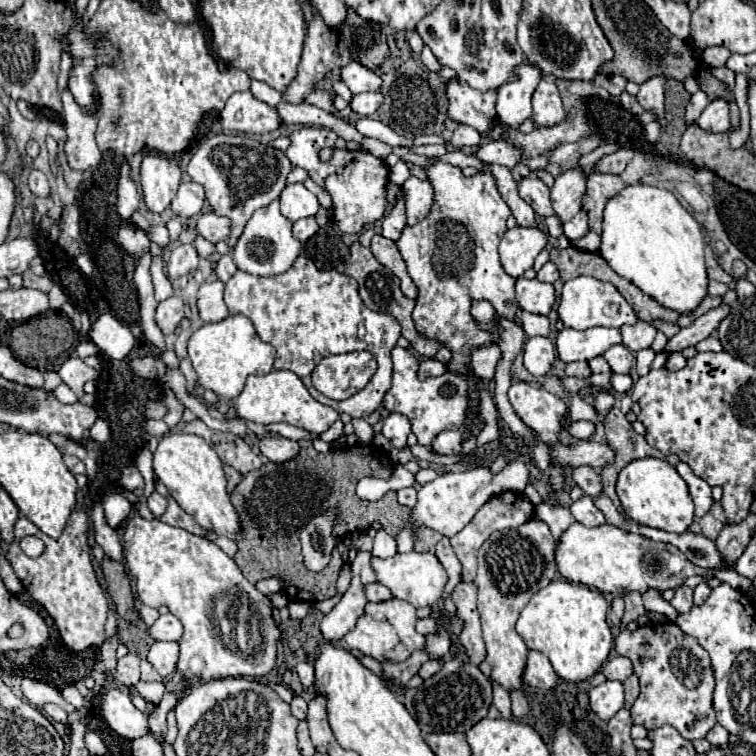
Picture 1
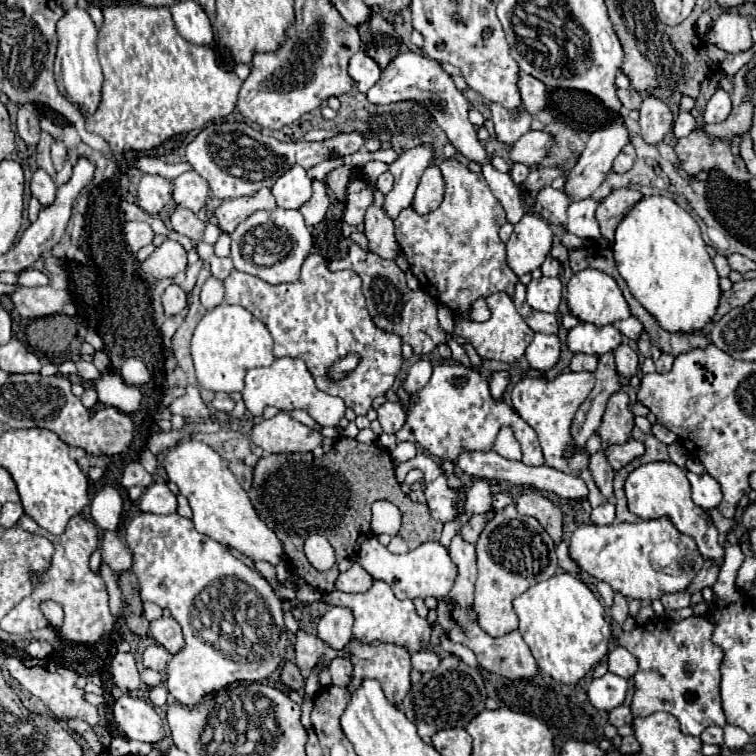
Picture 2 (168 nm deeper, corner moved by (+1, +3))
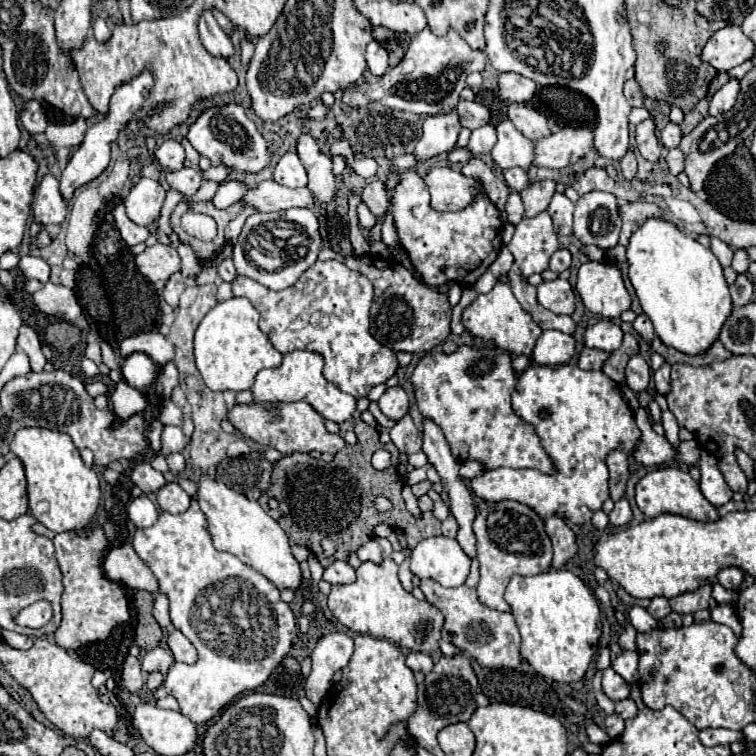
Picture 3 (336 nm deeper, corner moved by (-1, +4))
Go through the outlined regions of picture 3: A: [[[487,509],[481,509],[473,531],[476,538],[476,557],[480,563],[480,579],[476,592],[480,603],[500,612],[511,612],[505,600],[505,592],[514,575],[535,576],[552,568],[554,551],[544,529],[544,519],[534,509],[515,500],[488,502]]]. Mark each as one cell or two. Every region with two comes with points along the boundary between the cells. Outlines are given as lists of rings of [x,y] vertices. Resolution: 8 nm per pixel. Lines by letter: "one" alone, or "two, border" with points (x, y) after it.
A: one

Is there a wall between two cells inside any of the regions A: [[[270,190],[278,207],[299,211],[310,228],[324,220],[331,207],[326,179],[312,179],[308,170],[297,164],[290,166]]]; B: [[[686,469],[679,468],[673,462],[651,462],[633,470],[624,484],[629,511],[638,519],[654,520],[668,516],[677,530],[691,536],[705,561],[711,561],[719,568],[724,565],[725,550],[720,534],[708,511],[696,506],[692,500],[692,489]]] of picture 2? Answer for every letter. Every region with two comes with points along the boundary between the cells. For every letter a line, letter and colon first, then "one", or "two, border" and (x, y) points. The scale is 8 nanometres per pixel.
A: two, border (312, 179), (309, 199), (297, 210)
B: one

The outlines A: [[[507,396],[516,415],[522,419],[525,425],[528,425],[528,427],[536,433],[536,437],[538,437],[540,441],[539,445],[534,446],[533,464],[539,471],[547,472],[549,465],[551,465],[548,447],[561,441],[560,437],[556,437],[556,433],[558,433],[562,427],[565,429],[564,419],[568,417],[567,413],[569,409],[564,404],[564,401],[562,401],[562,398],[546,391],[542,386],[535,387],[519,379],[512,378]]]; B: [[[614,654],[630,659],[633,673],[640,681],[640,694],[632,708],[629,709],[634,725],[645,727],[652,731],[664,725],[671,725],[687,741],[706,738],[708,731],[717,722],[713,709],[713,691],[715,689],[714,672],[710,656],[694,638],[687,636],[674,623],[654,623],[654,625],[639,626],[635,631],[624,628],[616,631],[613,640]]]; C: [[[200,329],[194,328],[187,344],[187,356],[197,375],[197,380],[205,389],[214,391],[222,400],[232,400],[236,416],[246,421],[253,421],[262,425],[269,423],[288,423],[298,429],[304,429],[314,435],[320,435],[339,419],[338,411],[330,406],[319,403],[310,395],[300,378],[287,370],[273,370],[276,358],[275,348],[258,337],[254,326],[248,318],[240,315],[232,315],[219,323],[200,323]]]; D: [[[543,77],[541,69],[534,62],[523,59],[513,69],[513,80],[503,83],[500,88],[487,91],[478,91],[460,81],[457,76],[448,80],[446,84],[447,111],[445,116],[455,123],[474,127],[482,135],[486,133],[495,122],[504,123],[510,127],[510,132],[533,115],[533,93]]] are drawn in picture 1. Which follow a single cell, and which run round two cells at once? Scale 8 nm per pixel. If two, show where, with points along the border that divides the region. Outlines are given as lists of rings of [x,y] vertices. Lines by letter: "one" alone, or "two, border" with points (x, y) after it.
A: one
B: one
C: two, border (272, 370), (266, 374), (250, 374), (245, 379), (243, 388), (233, 400)
D: two, border (497, 88), (495, 101), (497, 121)

